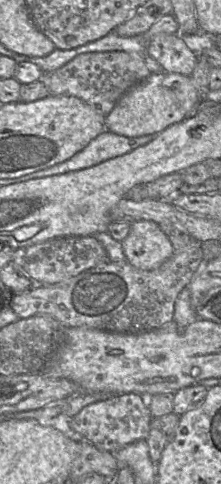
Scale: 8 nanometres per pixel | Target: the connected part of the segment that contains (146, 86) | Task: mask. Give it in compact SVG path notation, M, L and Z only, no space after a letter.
M152 73L147 79L132 86L105 117L106 130L126 137L160 133L174 123L181 122L202 97L191 76L178 73Z

